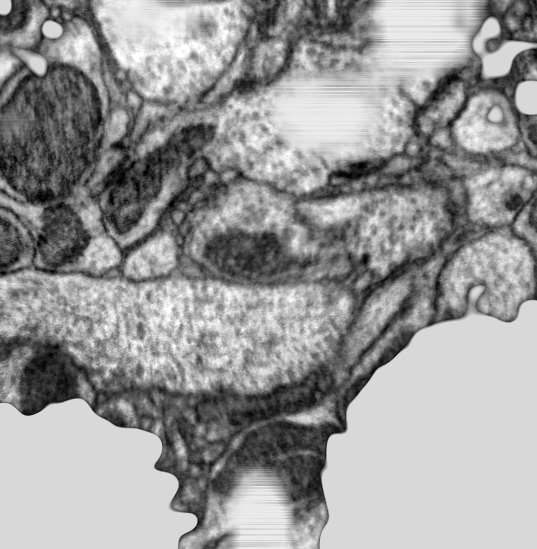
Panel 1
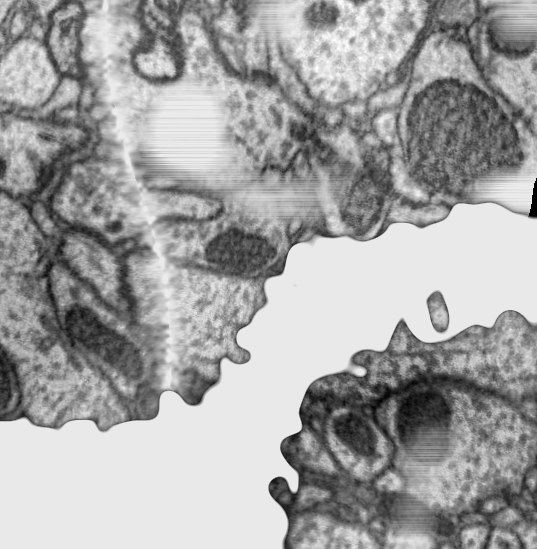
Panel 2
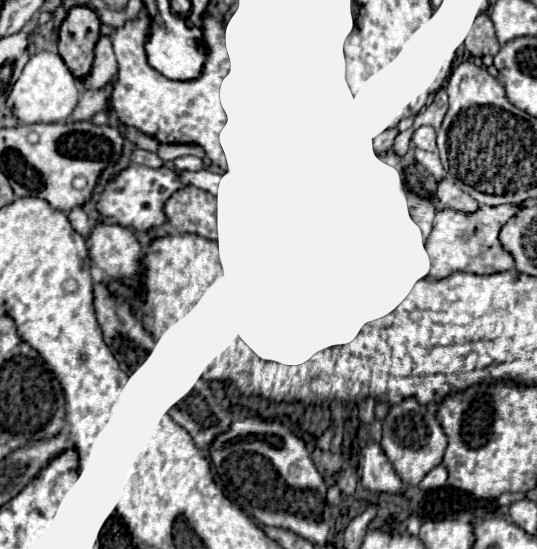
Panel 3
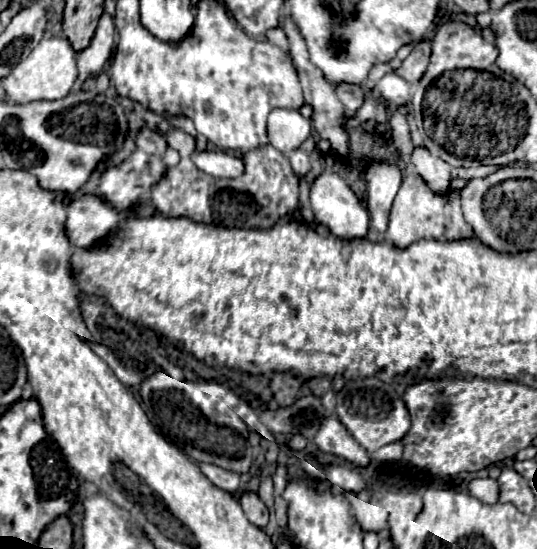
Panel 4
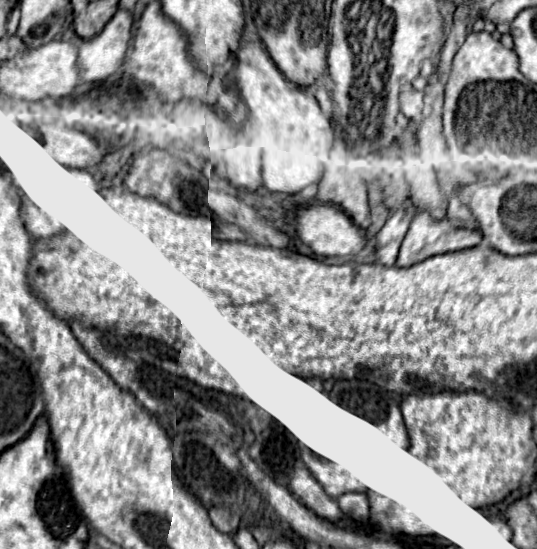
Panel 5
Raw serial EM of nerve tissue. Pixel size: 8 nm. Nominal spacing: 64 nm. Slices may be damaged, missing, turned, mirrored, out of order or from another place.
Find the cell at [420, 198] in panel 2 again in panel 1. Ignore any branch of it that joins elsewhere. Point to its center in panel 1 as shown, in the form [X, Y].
[104, 166]

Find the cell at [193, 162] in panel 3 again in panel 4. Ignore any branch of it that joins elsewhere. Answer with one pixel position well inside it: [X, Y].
[269, 186]

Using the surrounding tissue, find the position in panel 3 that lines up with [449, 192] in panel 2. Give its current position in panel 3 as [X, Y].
[485, 190]

